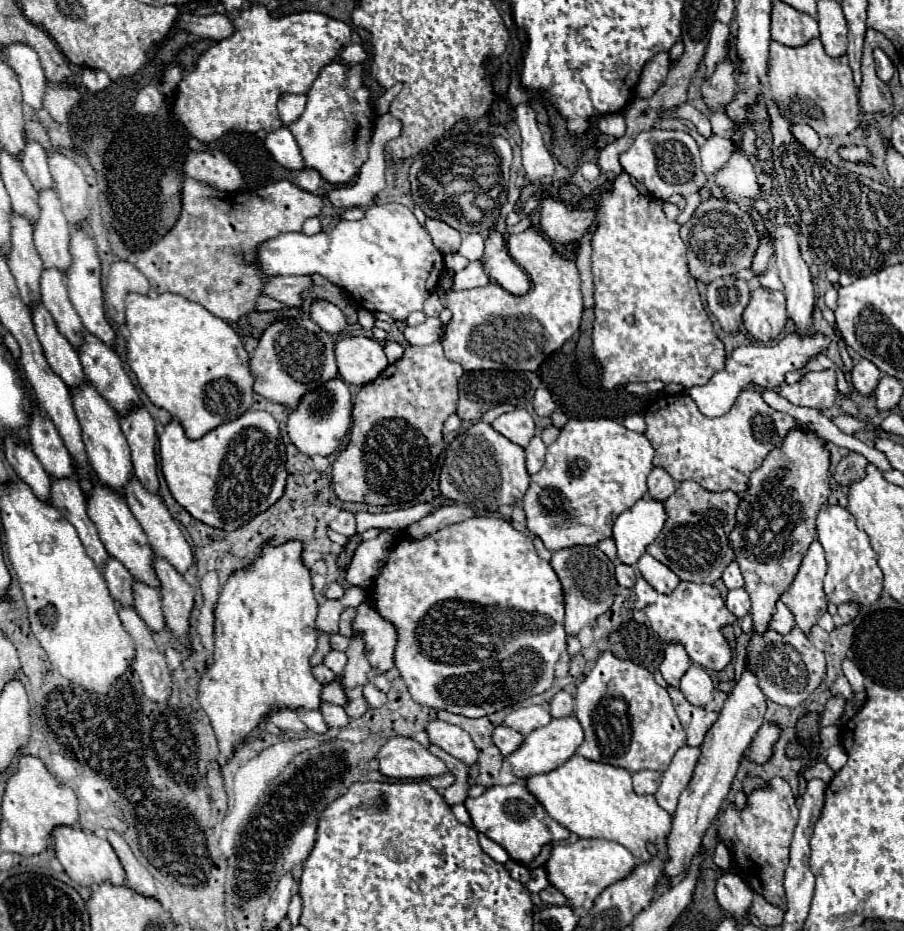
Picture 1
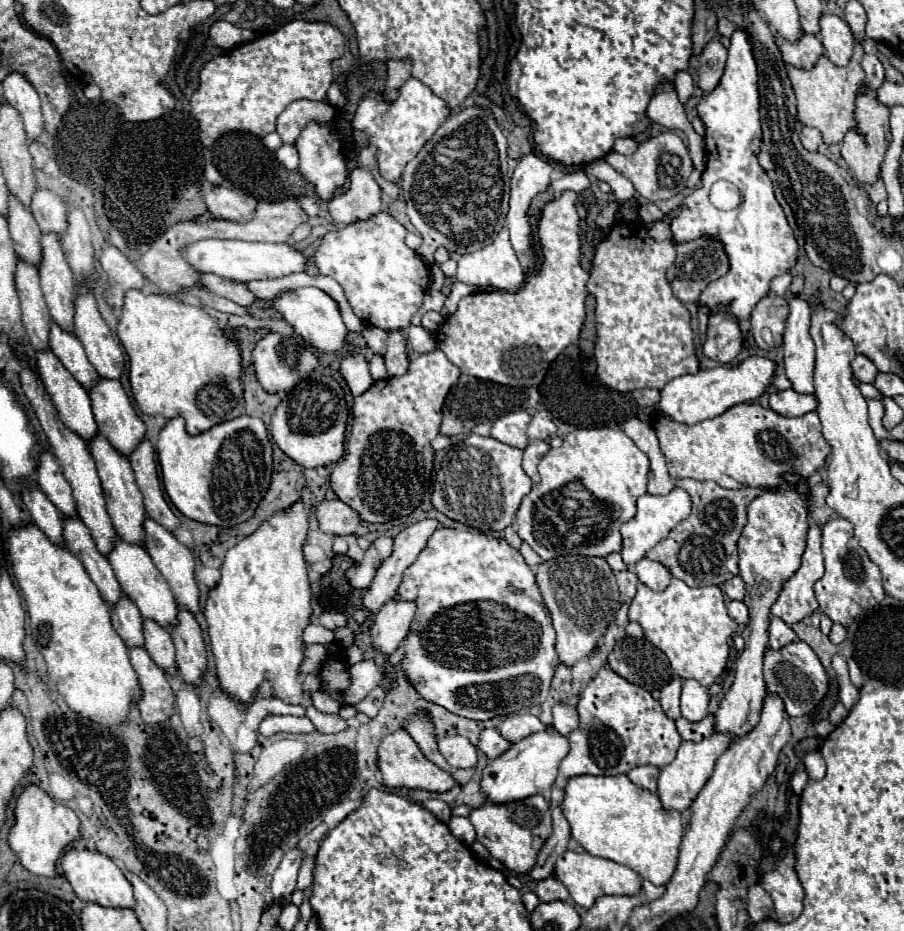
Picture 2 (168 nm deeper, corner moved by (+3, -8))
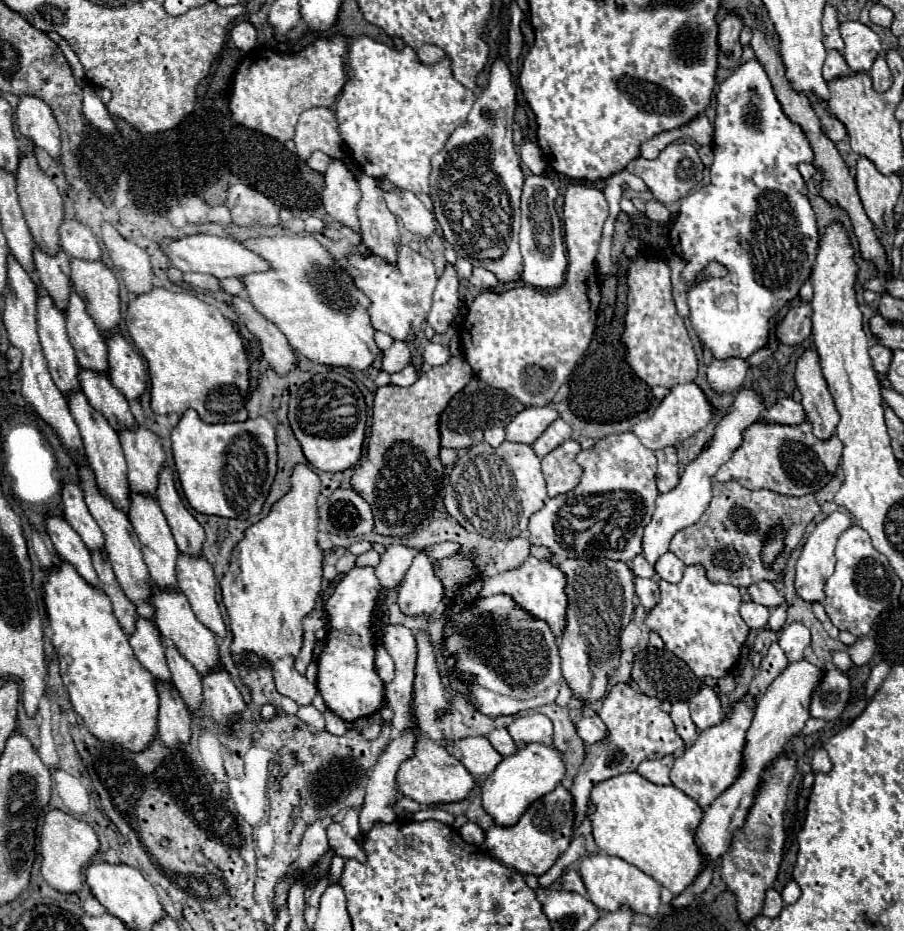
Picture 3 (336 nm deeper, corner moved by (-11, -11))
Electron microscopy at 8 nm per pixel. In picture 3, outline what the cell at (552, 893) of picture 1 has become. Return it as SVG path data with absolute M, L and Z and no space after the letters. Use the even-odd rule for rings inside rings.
M567 870L567 872L563 874L563 878L561 878L561 886L563 886L565 890L573 890L573 892L579 892L579 894L587 896L585 884L583 884L583 880L581 880L581 876L579 876L577 870Z

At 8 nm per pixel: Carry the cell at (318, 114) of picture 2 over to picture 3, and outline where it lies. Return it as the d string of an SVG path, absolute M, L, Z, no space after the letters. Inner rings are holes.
M311 108L299 118L295 130L297 156L307 160L315 150L329 154L331 158L343 158L343 140L339 138L335 112L331 108Z

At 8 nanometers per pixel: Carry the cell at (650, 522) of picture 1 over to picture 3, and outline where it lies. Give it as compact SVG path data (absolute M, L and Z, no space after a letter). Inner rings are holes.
M753 386L741 388L735 394L735 402L731 404L729 412L717 422L705 448L689 462L689 466L685 466L685 472L683 472L679 484L673 490L659 494L657 508L653 512L651 522L645 526L645 534L643 534L643 554L649 564L655 564L657 558L669 550L669 540L675 536L675 532L695 524L701 518L701 514L707 510L707 506L711 502L711 478L715 476L719 466L725 464L731 458L731 454L741 446L743 430L747 426L751 426L753 422L759 422L763 410L765 410L763 396L755 388Z

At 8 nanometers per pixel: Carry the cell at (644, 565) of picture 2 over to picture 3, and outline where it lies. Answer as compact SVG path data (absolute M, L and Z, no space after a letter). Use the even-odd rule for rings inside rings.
M665 552L655 564L657 576L667 582L679 582L679 578L683 576L683 570L685 570L683 560L677 558L673 552Z

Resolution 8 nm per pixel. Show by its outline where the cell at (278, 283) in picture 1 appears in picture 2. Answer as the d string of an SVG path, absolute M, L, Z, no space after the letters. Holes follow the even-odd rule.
M201 275L201 285L207 287L211 293L219 295L219 297L225 297L225 299L231 299L239 305L245 305L245 307L251 307L255 303L255 293L249 291L249 287L241 281L233 281L233 279L225 279L225 277L219 277L219 275Z

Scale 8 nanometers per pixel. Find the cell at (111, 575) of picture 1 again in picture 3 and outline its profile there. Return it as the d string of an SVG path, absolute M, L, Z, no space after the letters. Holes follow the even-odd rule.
M139 618L135 632L129 636L129 644L135 650L139 664L147 668L155 680L171 682L171 672L165 662L165 646L161 642L159 630L151 622Z

